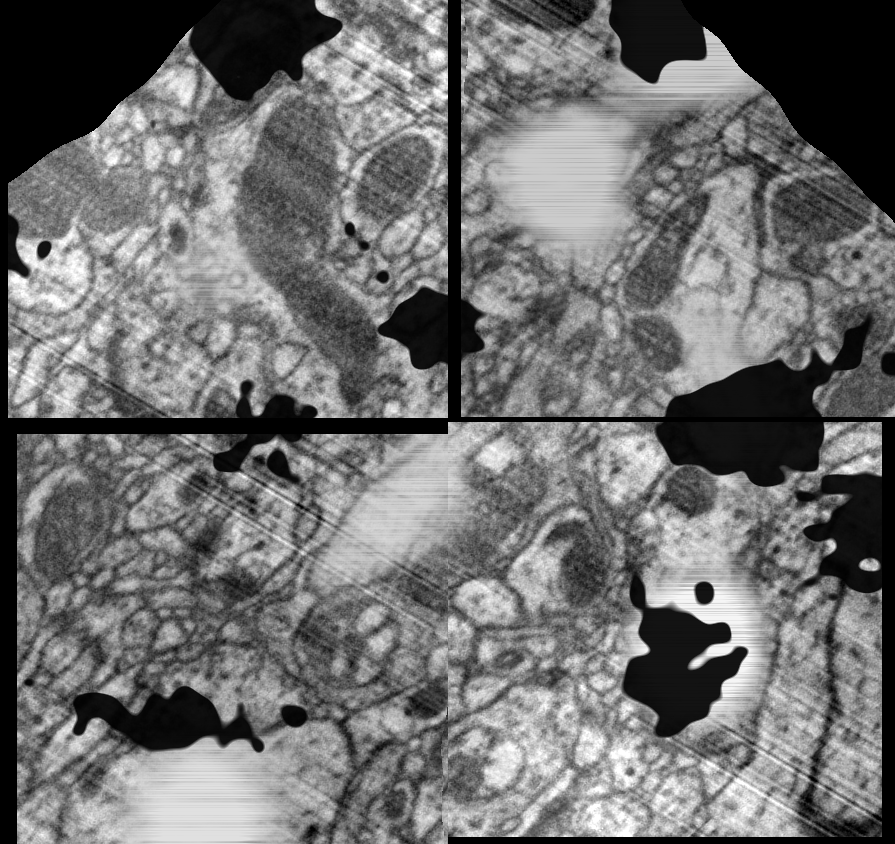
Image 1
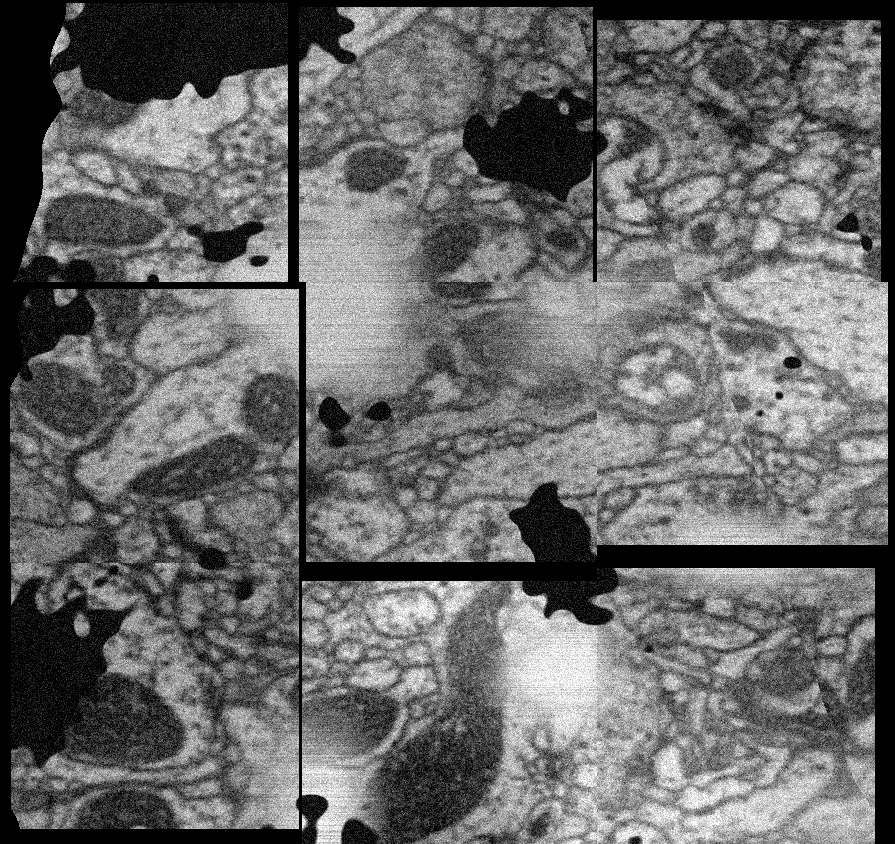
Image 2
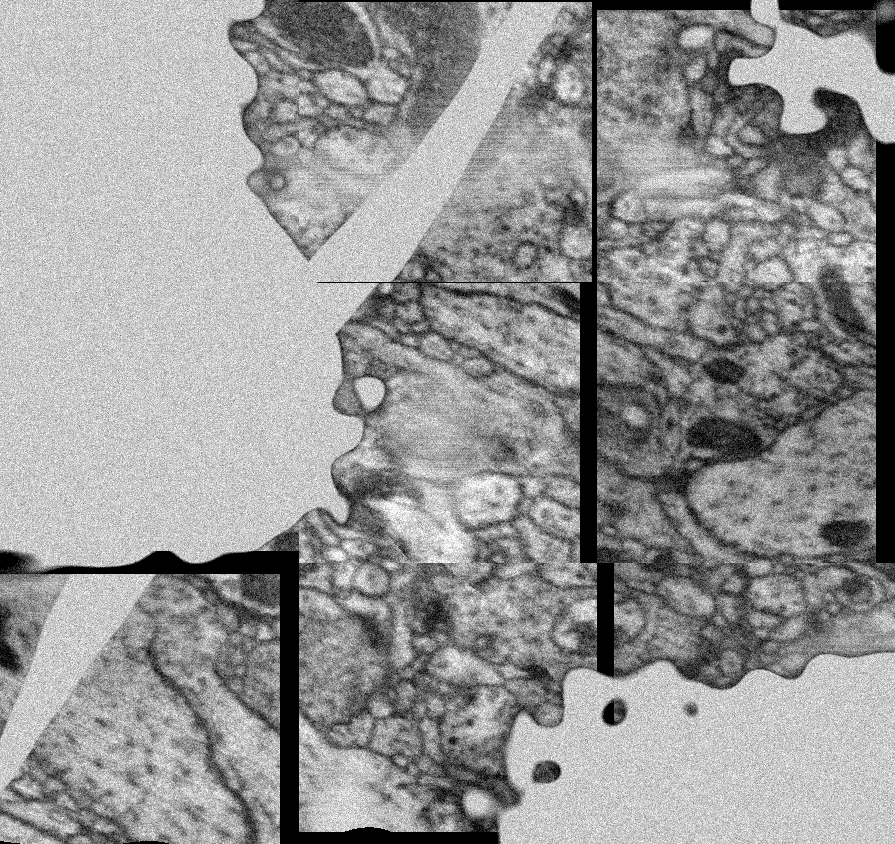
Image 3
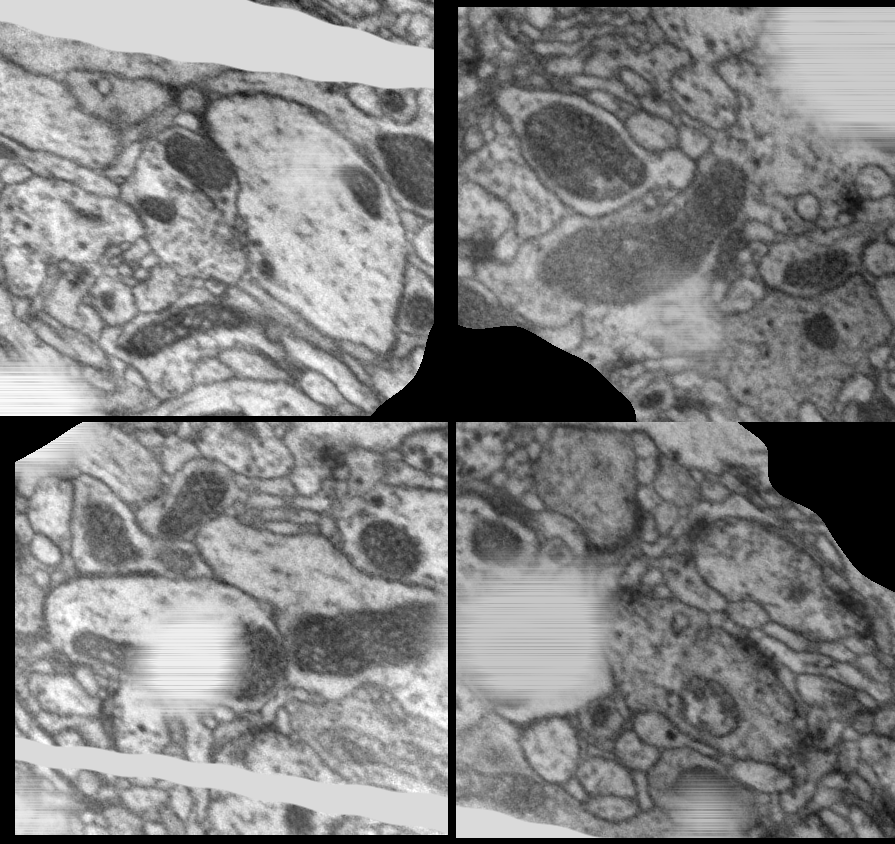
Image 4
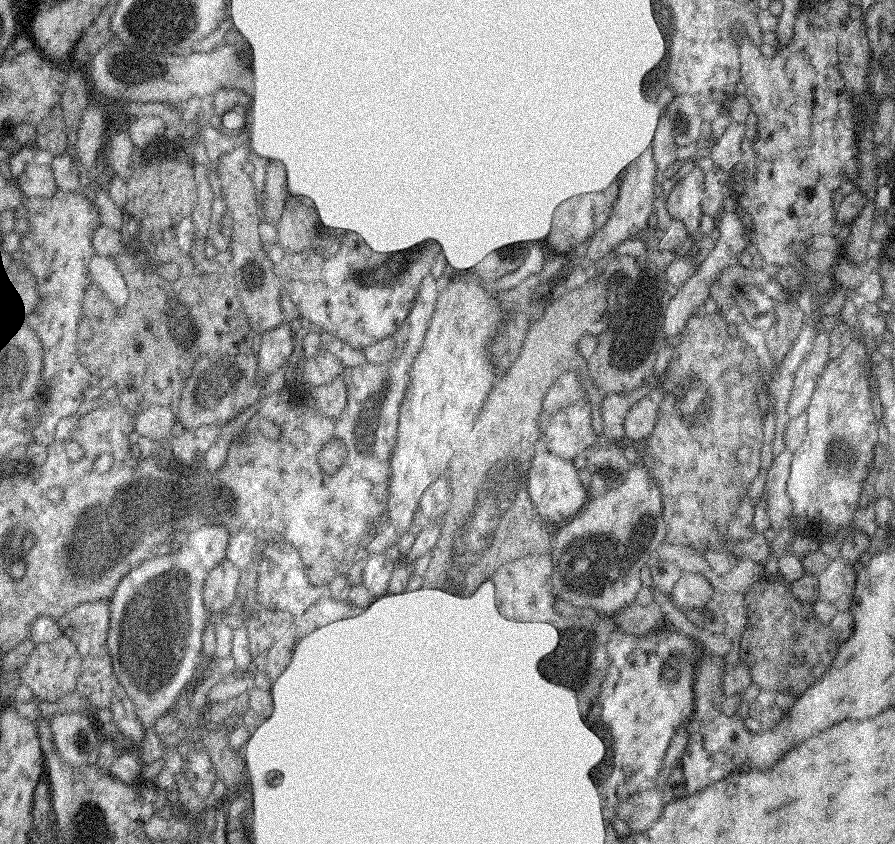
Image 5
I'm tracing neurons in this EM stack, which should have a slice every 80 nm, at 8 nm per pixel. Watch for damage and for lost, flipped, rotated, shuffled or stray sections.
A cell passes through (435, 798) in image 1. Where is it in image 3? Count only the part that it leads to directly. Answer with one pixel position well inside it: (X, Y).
(688, 598)

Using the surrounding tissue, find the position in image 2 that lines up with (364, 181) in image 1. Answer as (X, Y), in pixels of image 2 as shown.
(359, 741)

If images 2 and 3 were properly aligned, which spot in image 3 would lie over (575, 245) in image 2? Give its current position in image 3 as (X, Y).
(507, 562)

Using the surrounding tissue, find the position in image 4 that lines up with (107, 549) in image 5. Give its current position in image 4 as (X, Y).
(609, 256)

